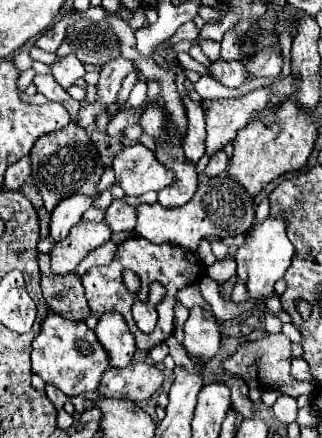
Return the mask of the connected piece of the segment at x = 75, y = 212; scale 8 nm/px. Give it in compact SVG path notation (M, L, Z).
M75 194L71 198L65 198L63 202L59 202L59 206L55 206L53 214L51 214L51 224L49 224L49 236L55 242L61 242L67 238L69 230L81 220L83 212L91 206L91 198L85 198L83 194Z

